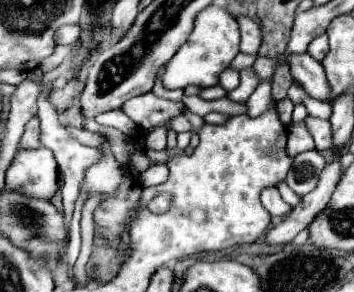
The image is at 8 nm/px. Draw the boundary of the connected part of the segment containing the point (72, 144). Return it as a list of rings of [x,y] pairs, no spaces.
[[[49,87],[43,89],[43,93],[39,95],[39,103],[37,103],[37,105],[39,105],[39,115],[37,115],[37,117],[41,119],[41,129],[43,129],[41,143],[43,143],[43,147],[47,147],[47,149],[53,151],[53,155],[55,155],[55,159],[57,159],[57,165],[59,165],[59,173],[61,173],[61,177],[63,177],[63,187],[61,187],[61,193],[63,193],[63,209],[65,209],[65,213],[63,213],[63,223],[65,223],[67,235],[69,235],[69,225],[71,225],[71,217],[73,217],[73,203],[75,203],[77,193],[79,193],[81,175],[83,175],[85,169],[87,169],[93,161],[97,161],[97,157],[101,157],[101,155],[99,155],[97,149],[87,147],[87,145],[81,145],[77,139],[73,139],[73,137],[69,135],[69,131],[59,123],[57,113],[53,113],[53,107],[49,105],[49,101],[45,101],[45,93],[47,93],[47,91],[49,91]]]

